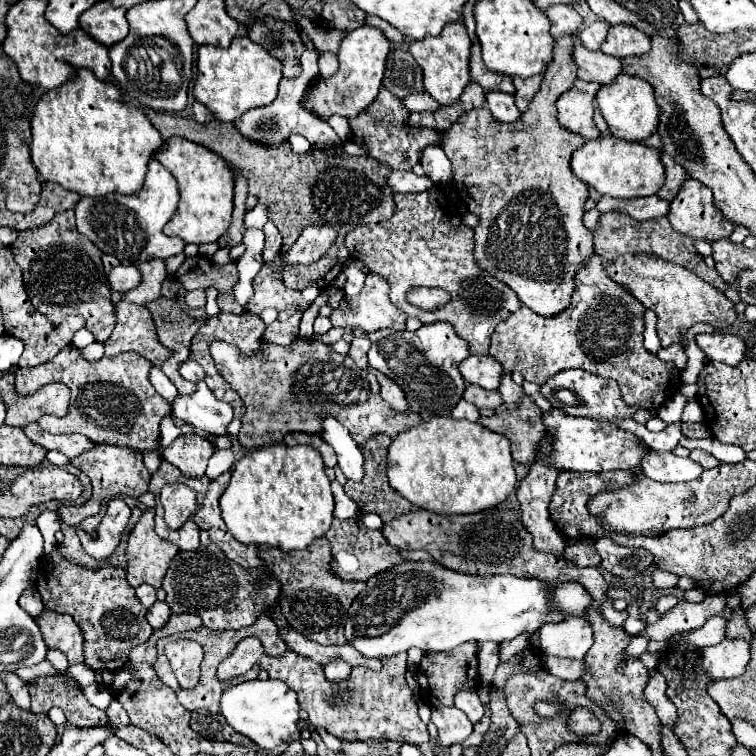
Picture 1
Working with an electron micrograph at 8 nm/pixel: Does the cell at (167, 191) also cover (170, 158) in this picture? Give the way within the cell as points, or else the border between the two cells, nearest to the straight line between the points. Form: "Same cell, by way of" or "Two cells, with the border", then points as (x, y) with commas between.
Two cells, with the border (154, 157), (161, 166), (164, 166), (174, 176), (179, 187), (177, 211), (174, 213), (172, 220), (168, 221), (163, 231)

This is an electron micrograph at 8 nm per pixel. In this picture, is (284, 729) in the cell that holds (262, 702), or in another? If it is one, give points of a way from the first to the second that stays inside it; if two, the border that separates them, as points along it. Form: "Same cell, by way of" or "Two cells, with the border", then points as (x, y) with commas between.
Same cell, by way of (271, 719)

